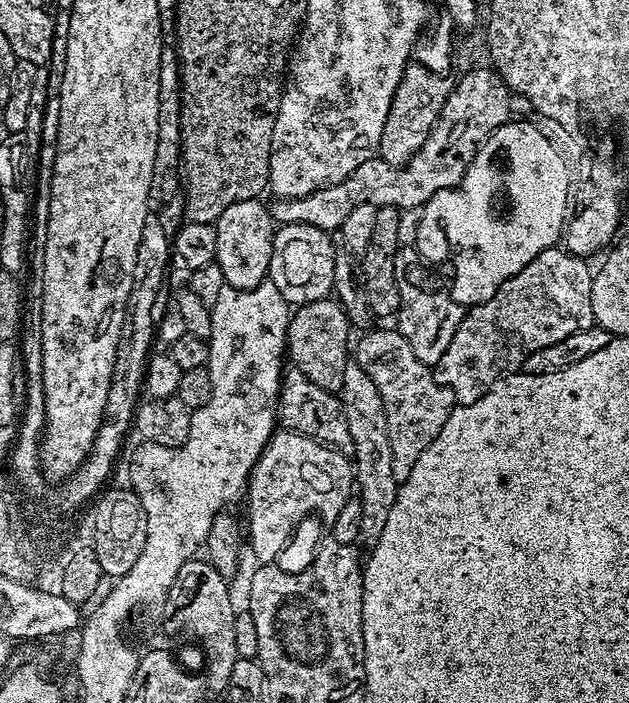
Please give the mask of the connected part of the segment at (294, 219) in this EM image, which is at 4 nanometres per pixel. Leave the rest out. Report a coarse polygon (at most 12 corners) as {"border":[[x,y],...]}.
{"border":[[491,66],[470,68],[403,168],[373,158],[271,205],[335,233],[354,206],[424,208],[464,183],[513,119]]}

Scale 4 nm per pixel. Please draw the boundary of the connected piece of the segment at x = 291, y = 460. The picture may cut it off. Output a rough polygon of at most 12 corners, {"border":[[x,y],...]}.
{"border":[[273,431],[248,478],[252,552],[271,564],[311,512],[338,518],[349,457]]}

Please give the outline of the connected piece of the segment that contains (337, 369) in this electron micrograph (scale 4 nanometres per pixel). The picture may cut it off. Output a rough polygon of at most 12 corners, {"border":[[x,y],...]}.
{"border":[[343,304],[299,305],[286,356],[314,386],[339,393],[350,363]]}

